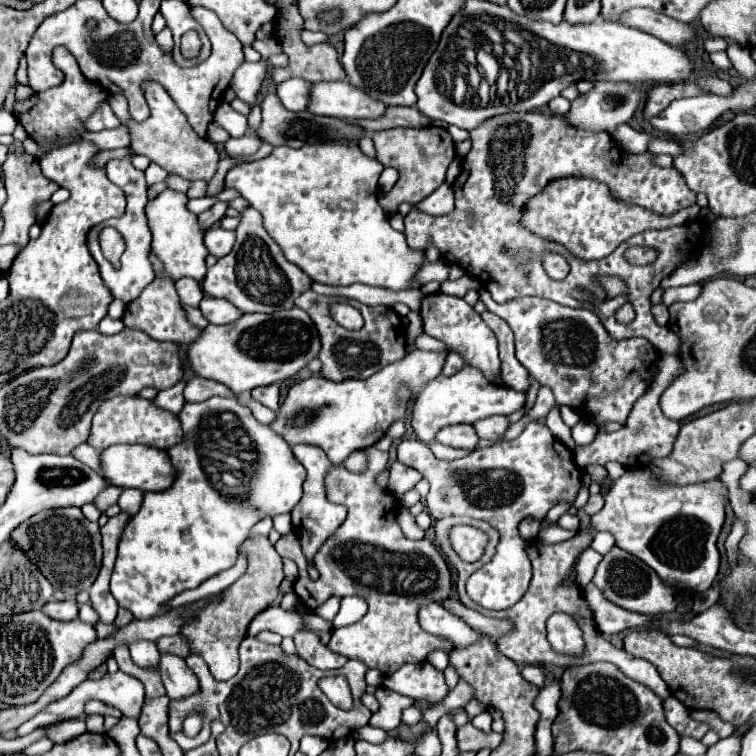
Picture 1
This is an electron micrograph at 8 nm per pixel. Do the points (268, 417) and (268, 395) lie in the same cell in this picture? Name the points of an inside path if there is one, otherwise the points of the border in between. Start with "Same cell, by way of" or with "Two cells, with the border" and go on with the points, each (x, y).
Two cells, with the border (250, 394), (256, 401), (259, 401), (262, 405), (265, 405), (267, 408), (277, 411)

